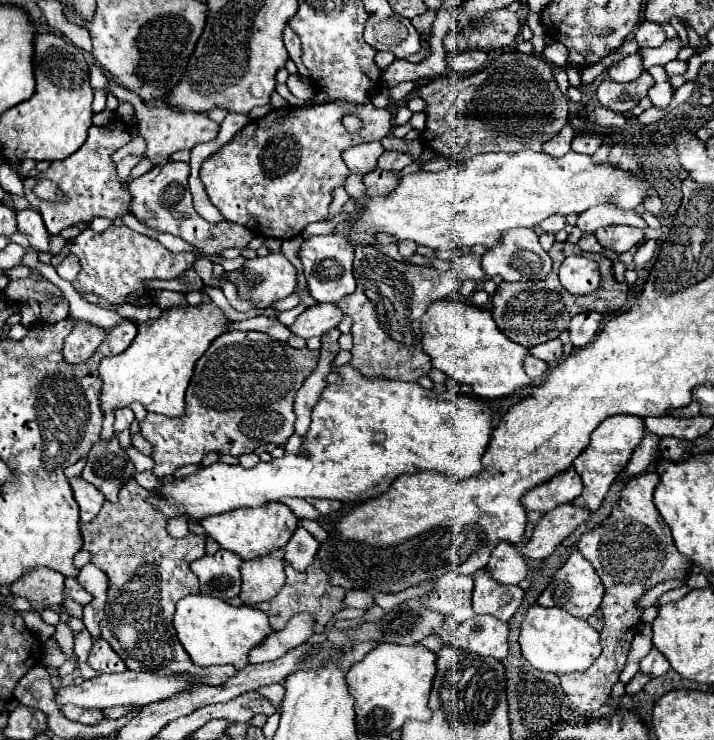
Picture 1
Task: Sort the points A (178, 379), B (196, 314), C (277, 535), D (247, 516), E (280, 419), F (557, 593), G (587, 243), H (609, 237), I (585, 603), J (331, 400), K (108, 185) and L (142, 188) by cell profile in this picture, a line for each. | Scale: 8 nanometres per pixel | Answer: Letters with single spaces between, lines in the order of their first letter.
A B
C D
E
F I
G
H
J
K
L

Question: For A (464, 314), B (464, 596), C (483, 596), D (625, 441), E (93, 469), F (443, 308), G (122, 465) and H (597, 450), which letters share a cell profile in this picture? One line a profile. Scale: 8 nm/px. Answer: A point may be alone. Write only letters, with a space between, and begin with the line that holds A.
A F
B
C
D H
E G

